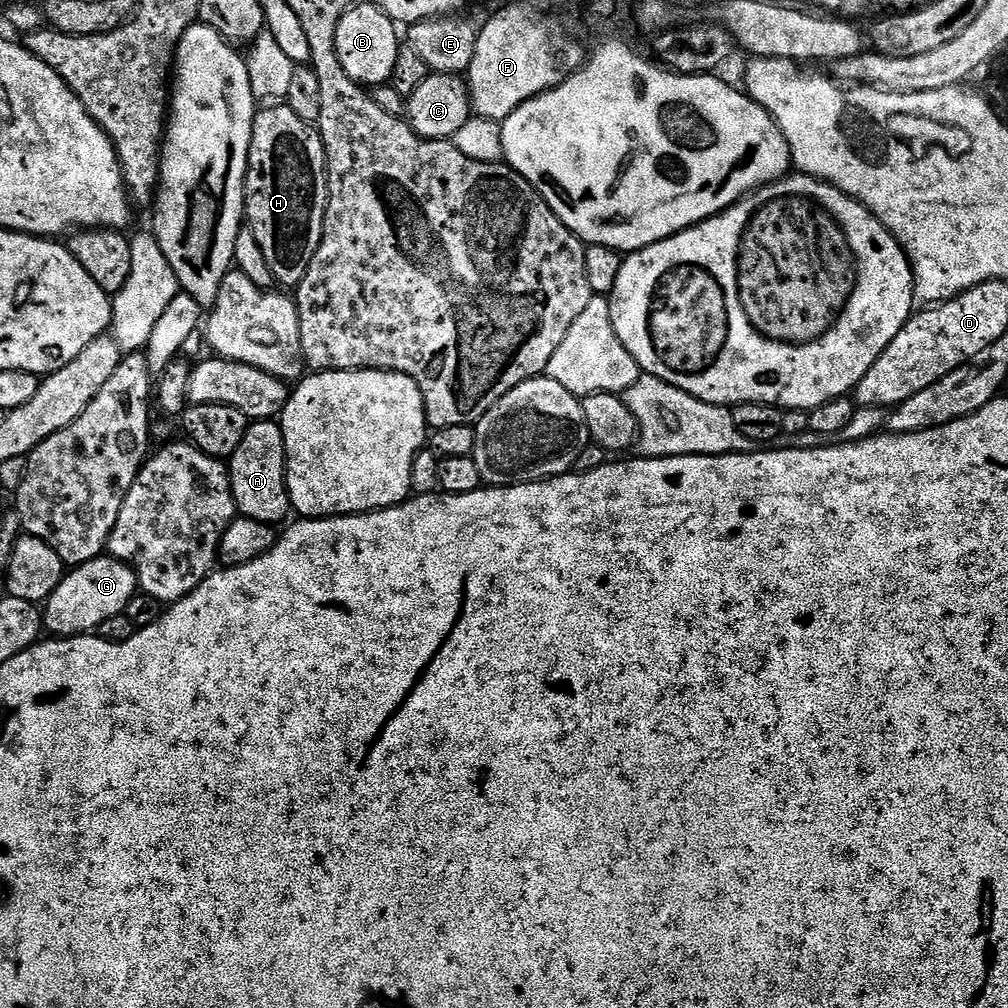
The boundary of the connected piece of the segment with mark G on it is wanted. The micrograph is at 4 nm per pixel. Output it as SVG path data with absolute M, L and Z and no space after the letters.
M103 554L95 560L73 567L65 575L64 580L56 587L54 594L50 594L50 598L42 608L42 611L44 611L43 631L45 628L48 631L45 633L51 634L56 638L87 636L95 633L96 628L102 626L102 622L106 622L106 618L123 616L130 598L134 598L137 594L138 585L135 570L129 564L124 564L120 560L113 560L111 556Z

